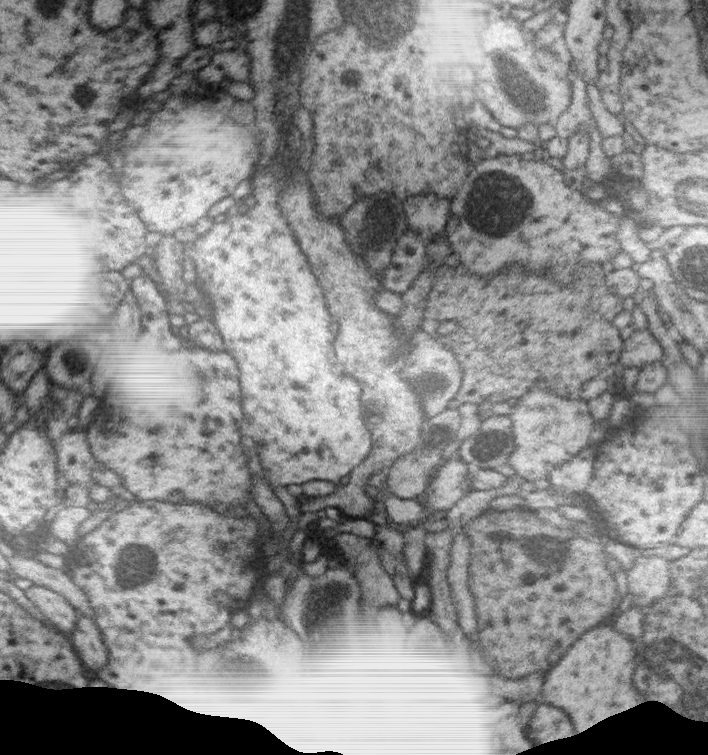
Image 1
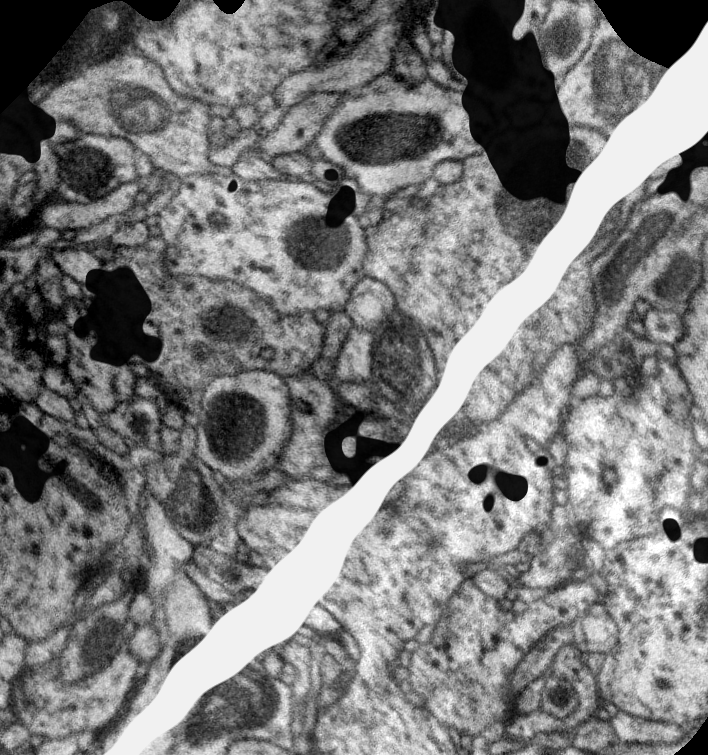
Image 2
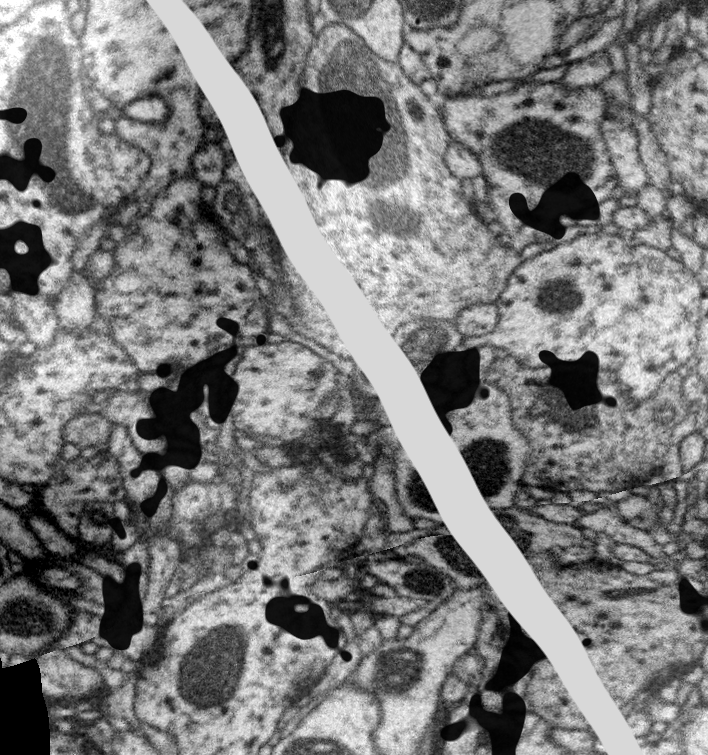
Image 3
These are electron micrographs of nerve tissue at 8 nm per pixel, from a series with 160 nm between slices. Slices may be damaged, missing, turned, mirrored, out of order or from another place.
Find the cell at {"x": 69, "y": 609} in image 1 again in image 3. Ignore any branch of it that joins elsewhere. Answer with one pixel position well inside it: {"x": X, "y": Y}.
{"x": 134, "y": 750}

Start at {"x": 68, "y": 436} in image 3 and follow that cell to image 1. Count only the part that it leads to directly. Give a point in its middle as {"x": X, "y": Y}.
{"x": 105, "y": 292}

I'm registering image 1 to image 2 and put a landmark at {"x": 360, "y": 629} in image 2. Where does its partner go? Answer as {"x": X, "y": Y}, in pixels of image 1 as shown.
{"x": 296, "y": 475}

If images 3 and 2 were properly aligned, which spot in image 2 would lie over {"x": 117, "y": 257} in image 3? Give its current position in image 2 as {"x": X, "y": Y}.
{"x": 705, "y": 467}

